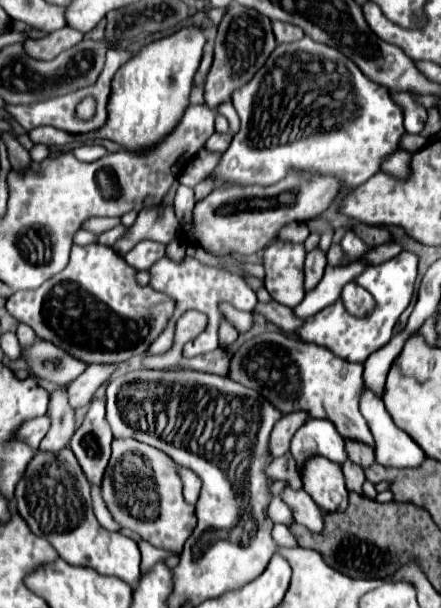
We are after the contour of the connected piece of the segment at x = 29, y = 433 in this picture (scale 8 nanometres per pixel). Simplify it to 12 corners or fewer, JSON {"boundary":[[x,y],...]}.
{"boundary":[[49,415],[27,421],[21,427],[21,441],[37,449],[49,431]]}

